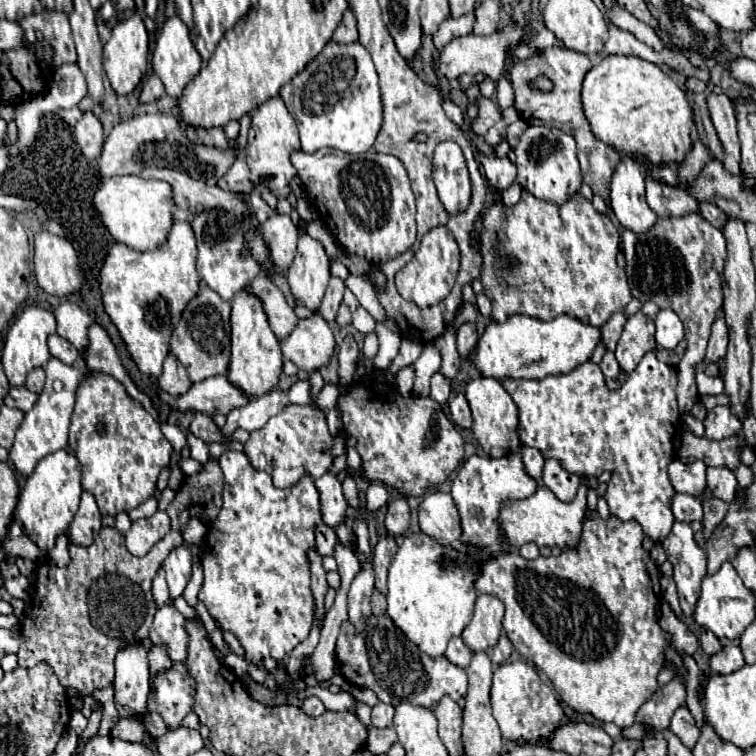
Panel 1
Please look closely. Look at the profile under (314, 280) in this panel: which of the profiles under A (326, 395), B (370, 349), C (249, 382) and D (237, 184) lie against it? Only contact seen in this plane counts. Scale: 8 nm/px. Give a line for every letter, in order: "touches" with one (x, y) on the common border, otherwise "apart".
A: apart
B: apart
C: apart
D: apart

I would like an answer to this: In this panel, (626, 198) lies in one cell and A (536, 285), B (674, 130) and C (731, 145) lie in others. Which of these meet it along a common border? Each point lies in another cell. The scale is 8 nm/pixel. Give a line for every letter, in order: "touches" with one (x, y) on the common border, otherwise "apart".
A: touches (614, 221)
B: touches (633, 159)
C: apart

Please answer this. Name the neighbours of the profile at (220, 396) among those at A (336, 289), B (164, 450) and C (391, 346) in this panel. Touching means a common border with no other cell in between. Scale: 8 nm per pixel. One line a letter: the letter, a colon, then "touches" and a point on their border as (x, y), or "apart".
A: apart
B: apart
C: apart

